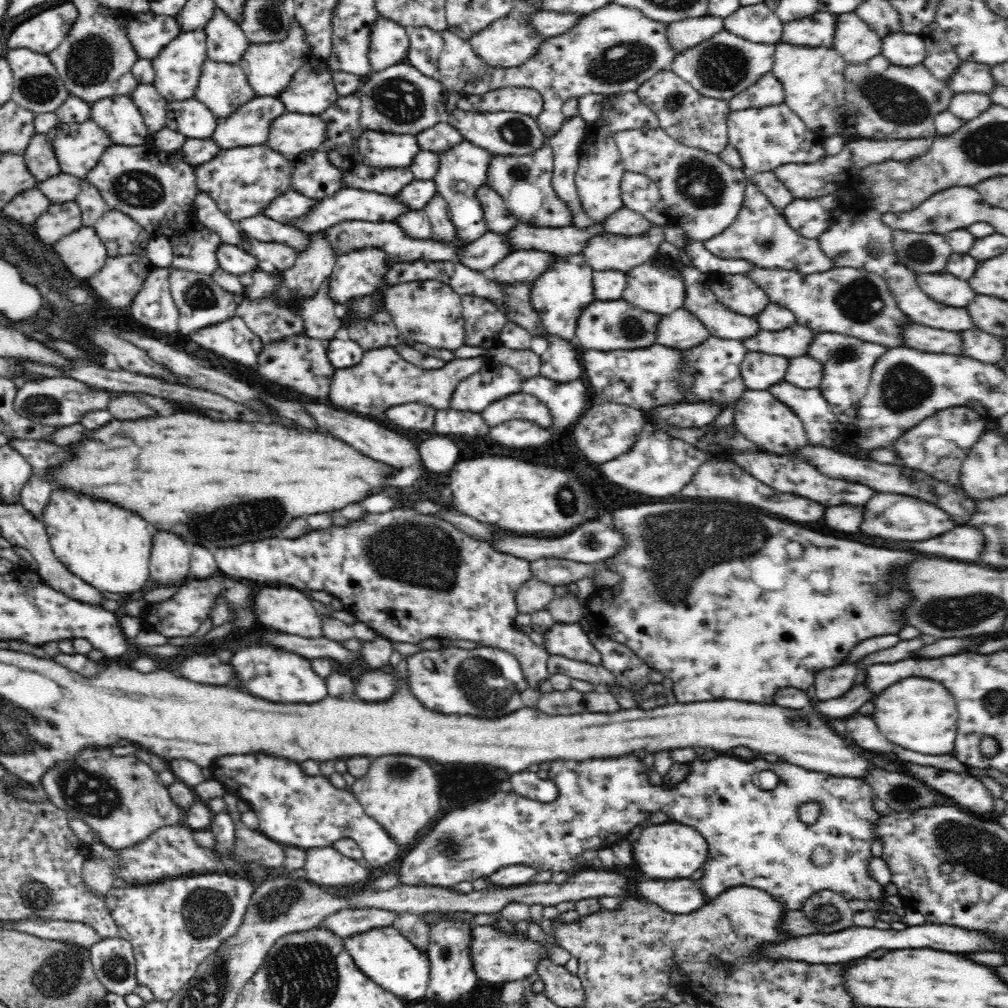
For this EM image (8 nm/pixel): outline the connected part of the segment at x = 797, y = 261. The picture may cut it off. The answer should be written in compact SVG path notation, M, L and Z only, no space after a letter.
M746 184L745 200L734 222L726 228L726 231L706 240L703 244L721 259L744 259L758 268L780 268L812 274L834 267L832 259L820 248L819 240L798 234L788 224L783 213L770 203L755 184Z

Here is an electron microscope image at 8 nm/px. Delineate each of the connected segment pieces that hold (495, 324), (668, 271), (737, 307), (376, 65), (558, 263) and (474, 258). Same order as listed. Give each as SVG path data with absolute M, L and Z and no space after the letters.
M461 295L460 303L465 323L465 344L486 348L505 344L504 328L508 327L509 320L501 308L474 295Z
M656 252L647 261L631 268L626 276L626 288L624 288L621 298L627 300L629 304L662 316L684 308L684 298L686 298L684 279L678 272L676 261L670 259L668 255L664 256L660 252Z
M746 273L713 275L710 287L723 306L739 315L756 317L771 304L766 291Z
M378 18L370 32L370 74L405 62L409 46L405 27L388 18Z
M583 254L556 255L554 264L550 264L547 275L538 277L531 284L531 304L540 315L540 320L548 334L569 341L574 338L578 318L583 309L596 299L593 295L594 271Z
M486 232L478 240L467 244L457 251L458 261L464 266L475 270L489 273L490 269L510 254L510 244L507 234Z

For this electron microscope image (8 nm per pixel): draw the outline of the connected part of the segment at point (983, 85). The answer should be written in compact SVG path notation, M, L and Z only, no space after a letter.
M963 62L946 85L955 93L990 94L998 85L990 73L990 65L979 62Z

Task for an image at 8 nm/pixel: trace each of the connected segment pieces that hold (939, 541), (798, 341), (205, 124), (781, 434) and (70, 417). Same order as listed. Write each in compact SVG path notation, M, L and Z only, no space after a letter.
M956 526L954 530L938 538L930 538L922 542L902 542L898 544L898 548L906 552L916 552L922 556L936 554L936 556L946 556L946 558L956 558L956 560L958 558L976 560L978 554L982 552L982 544L984 544L984 536L980 534L980 530L970 528L970 526Z
M798 323L783 331L770 332L760 330L756 336L742 340L748 351L760 351L788 358L808 354L812 340L817 332Z
M196 97L182 102L169 102L166 106L166 127L182 133L187 138L210 138L216 130L214 113Z
M746 389L735 403L733 427L746 439L754 442L755 447L764 452L778 455L791 454L808 446L809 440L803 422L786 404L774 397L768 390Z
M68 377L45 378L18 384L14 398L14 408L22 417L46 426L70 426L82 420L84 414L92 410L106 410L112 393L104 389L94 389L89 384Z

